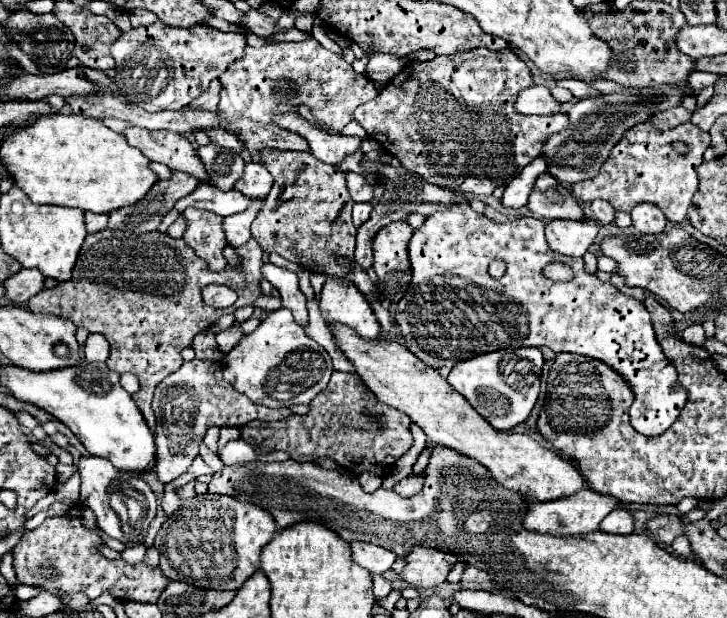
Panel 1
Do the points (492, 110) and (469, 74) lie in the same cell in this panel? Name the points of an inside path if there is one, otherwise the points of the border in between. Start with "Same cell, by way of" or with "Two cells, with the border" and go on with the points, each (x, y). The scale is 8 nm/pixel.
Same cell, by way of (485, 104), (476, 84)

